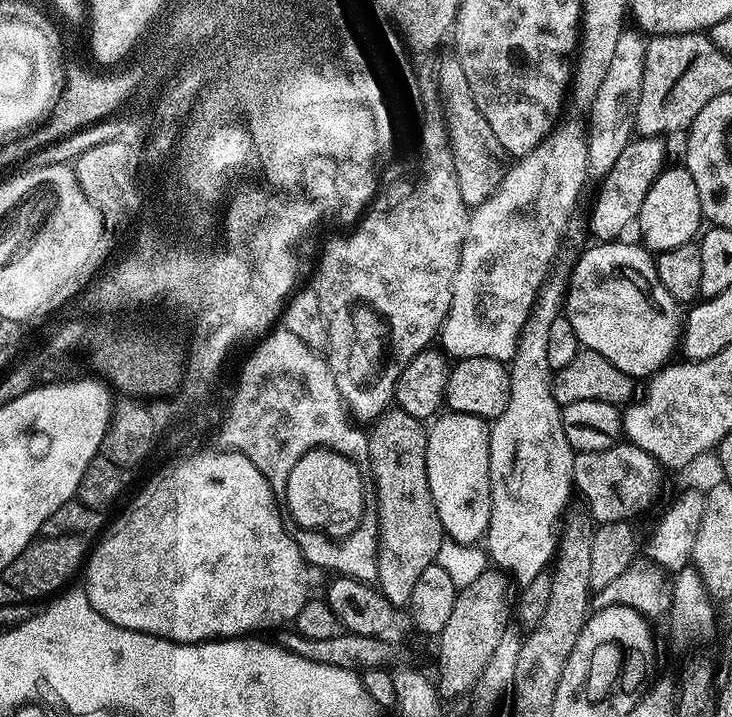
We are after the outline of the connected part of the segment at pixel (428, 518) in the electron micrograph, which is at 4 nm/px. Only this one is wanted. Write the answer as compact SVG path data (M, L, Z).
M395 406L376 417L368 432L368 463L370 473L372 472L372 484L376 487L376 524L380 527L380 549L377 552L375 549L374 552L374 584L397 610L407 609L414 594L414 586L418 586L428 567L436 563L439 547L446 543L444 527L430 494L426 470L428 433L429 429L418 418Z

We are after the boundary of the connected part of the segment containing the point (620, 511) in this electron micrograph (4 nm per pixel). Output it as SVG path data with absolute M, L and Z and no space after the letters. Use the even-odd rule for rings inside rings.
M621 442L602 452L578 452L572 457L572 483L584 495L587 511L597 525L617 524L640 516L660 496L662 465L646 450Z

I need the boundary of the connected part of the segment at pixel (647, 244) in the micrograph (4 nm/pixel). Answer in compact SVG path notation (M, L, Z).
M670 166L661 172L660 177L650 186L646 202L642 202L642 210L638 217L641 236L639 239L643 247L653 254L674 250L683 244L691 244L701 231L700 224L702 225L704 215L702 202L698 202L698 186L694 186L687 167L679 167Z

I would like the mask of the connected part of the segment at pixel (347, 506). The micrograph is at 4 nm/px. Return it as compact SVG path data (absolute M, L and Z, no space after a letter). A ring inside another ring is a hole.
M328 448L308 451L298 460L287 479L284 497L287 513L289 510L294 524L301 528L322 531L336 540L349 537L359 529L357 526L364 512L362 476L362 470L344 455Z

